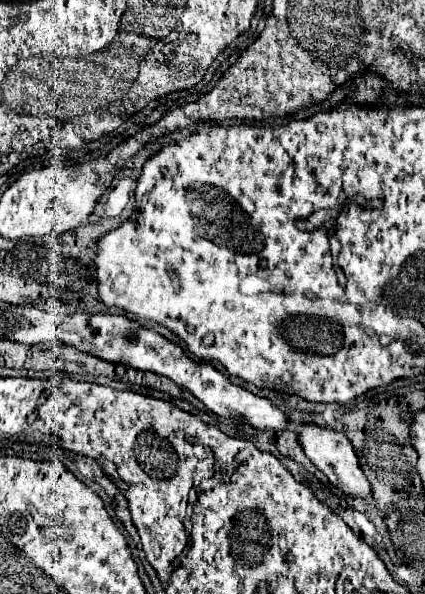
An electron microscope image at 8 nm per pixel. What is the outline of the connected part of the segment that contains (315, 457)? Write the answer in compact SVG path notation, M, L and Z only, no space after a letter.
M305 425L299 431L299 441L305 449L305 455L315 463L315 467L327 475L327 479L331 481L331 485L335 485L337 489L341 489L345 495L353 495L353 497L363 497L363 499L371 499L371 485L367 483L367 477L359 465L359 457L355 455L355 449L351 445L351 441L333 429L321 429L317 425Z

